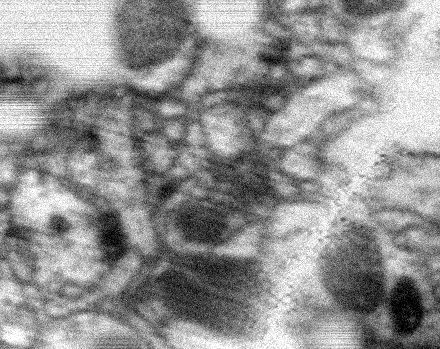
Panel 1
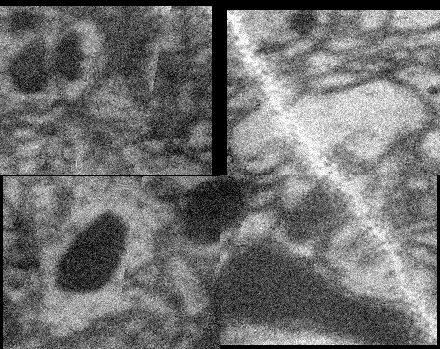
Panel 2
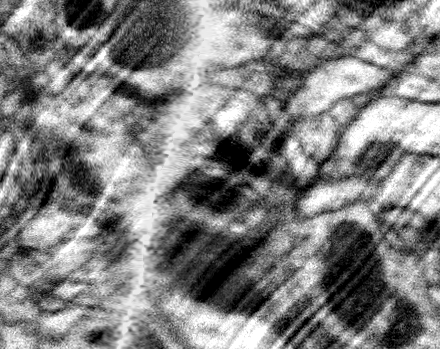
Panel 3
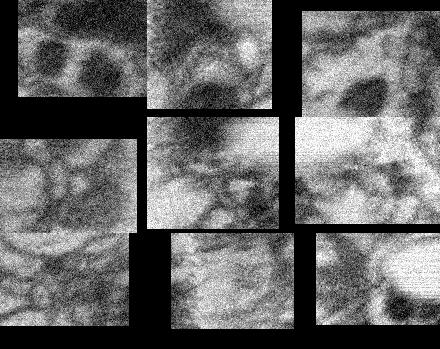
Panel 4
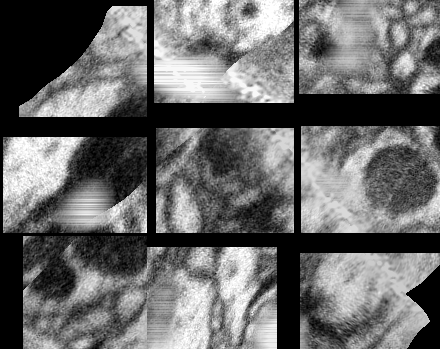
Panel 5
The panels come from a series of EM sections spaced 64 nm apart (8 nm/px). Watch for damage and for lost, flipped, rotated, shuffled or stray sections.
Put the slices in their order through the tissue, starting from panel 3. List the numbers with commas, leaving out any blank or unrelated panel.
3, 1, 5, 4, 2

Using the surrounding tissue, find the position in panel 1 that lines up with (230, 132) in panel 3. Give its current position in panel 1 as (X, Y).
(218, 152)

